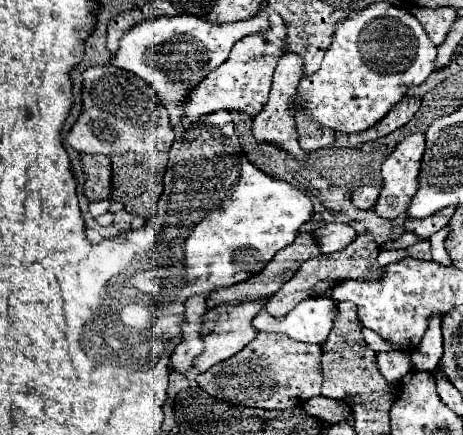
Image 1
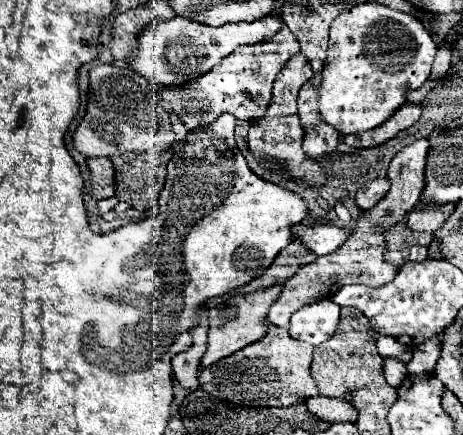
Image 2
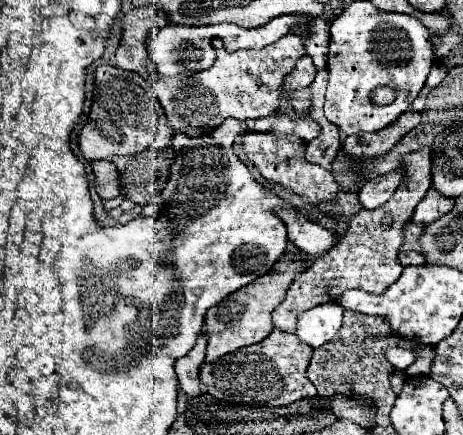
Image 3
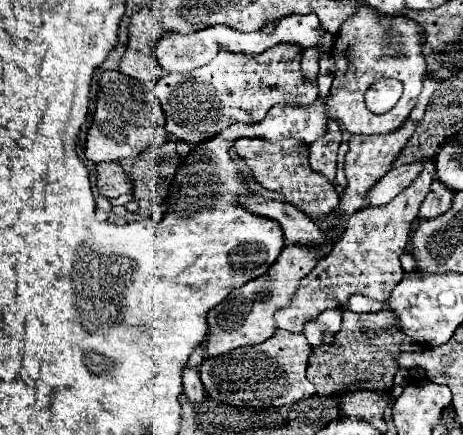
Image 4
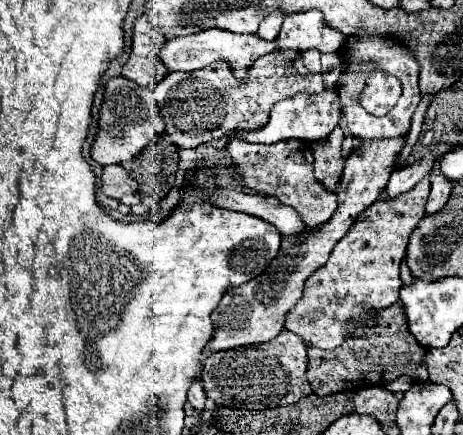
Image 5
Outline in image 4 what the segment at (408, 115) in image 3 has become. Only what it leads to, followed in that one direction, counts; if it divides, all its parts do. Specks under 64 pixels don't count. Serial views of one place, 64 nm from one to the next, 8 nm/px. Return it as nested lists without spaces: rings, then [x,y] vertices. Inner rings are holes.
[[[408,118],[404,122],[404,128],[400,128],[400,132],[390,132],[388,136],[352,136],[348,140],[348,154],[346,154],[346,180],[348,180],[348,188],[344,190],[342,198],[340,198],[340,210],[350,216],[356,210],[366,206],[364,194],[368,192],[368,188],[380,180],[392,166],[392,162],[398,158],[400,150],[406,146],[408,138],[414,134],[416,130],[416,122],[412,118]]]

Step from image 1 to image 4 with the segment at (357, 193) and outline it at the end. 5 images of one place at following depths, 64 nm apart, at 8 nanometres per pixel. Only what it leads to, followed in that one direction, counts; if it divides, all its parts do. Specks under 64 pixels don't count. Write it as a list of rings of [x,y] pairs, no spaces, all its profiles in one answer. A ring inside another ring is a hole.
[[[422,162],[404,164],[400,168],[392,168],[380,182],[376,182],[368,192],[368,206],[388,204],[396,194],[400,194],[422,170]]]

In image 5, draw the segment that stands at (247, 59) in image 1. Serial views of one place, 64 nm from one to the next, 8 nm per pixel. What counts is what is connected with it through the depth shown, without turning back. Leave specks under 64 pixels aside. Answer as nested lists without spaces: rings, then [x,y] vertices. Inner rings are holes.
[[[280,50],[280,52],[270,52],[270,54],[260,56],[260,60],[256,60],[252,64],[252,68],[248,68],[248,80],[236,80],[234,72],[232,72],[232,68],[228,68],[226,60],[216,60],[210,66],[194,70],[194,72],[170,72],[164,80],[160,80],[154,86],[154,100],[160,106],[160,112],[162,112],[162,118],[166,122],[166,132],[168,132],[170,140],[174,144],[178,144],[180,148],[196,148],[204,142],[224,138],[234,130],[258,130],[268,122],[270,108],[278,100],[296,96],[298,92],[320,94],[322,90],[324,90],[322,76],[318,74],[318,78],[316,78],[314,74],[310,74],[304,68],[300,52]]]

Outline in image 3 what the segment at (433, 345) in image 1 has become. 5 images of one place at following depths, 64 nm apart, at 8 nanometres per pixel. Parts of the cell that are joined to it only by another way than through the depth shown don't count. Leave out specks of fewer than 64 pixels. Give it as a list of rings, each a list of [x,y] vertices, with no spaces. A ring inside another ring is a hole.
[[[424,346],[416,350],[416,360],[406,368],[408,376],[428,376],[434,362],[434,346]]]

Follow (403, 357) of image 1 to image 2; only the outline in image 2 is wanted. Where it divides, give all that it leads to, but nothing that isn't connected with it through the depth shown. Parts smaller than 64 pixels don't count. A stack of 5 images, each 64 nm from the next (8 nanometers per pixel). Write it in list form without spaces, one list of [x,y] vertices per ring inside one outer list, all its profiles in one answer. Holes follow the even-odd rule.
[[[384,358],[384,374],[386,374],[386,380],[398,388],[402,384],[402,380],[406,378],[408,370],[406,370],[406,362],[398,360],[398,358]]]

